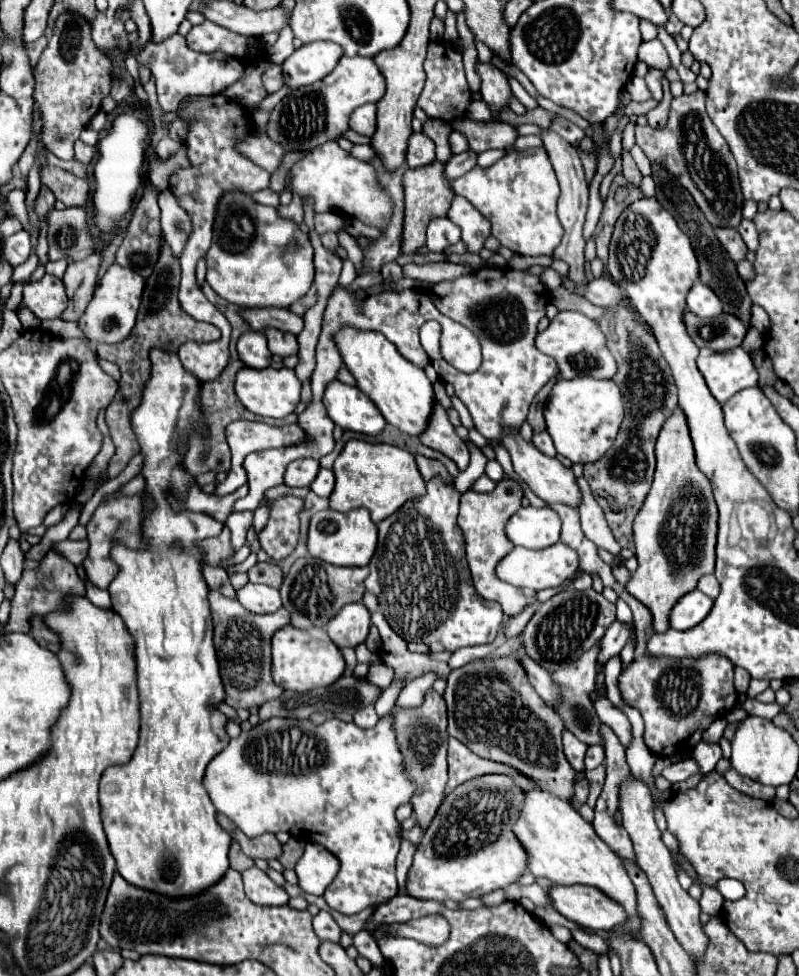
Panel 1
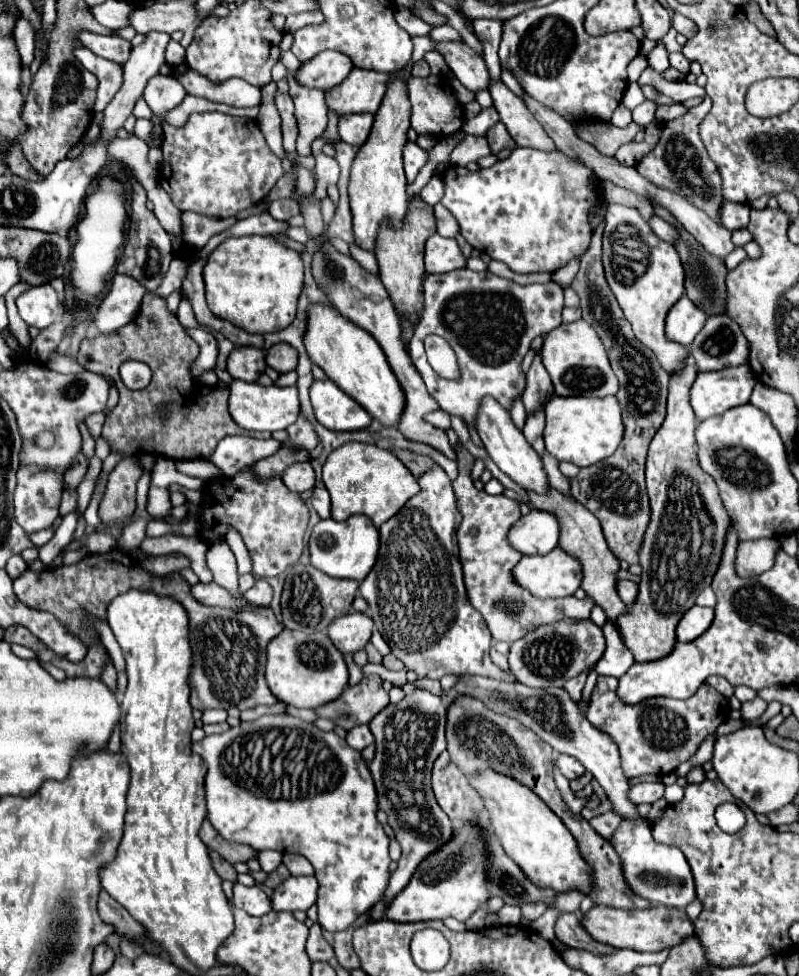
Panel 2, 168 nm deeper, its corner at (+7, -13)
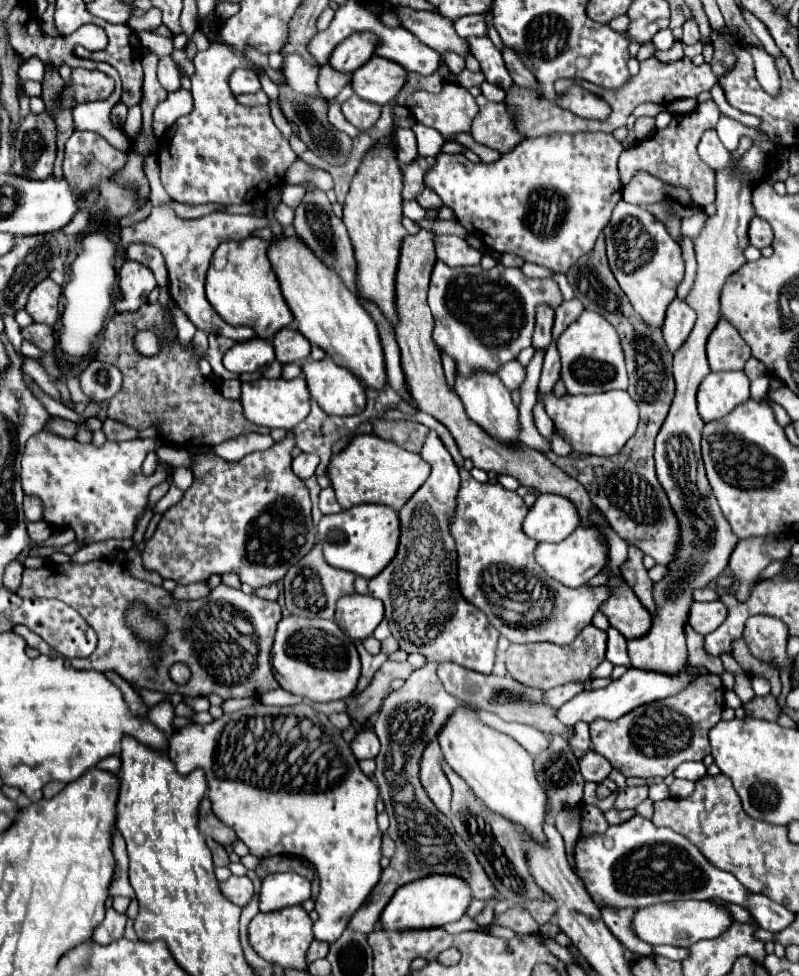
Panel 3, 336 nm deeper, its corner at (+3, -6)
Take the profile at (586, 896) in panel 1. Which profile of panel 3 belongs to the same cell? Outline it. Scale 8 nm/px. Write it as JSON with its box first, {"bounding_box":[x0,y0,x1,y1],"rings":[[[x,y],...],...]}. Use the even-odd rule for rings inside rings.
{"bounding_box":[633,900,733,947],"rings":[[[679,900],[674,902],[659,903],[655,907],[639,909],[633,919],[635,933],[651,943],[651,945],[673,945],[673,947],[691,947],[701,939],[715,939],[723,931],[727,931],[733,923],[729,909],[715,905],[704,900]]]}

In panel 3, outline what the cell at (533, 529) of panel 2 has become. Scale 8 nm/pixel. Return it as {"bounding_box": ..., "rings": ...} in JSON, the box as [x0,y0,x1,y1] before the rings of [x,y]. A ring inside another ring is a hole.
{"bounding_box":[523,493,581,543],"rings":[[[543,493],[529,509],[523,531],[539,543],[559,543],[569,537],[579,527],[579,523],[581,519],[577,507],[567,497]]]}

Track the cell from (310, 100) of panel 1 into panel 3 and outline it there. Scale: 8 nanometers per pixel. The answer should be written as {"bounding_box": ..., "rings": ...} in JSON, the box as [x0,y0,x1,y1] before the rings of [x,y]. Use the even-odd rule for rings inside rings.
{"bounding_box":[353,55,407,105],"rings":[[[373,55],[353,73],[353,89],[359,97],[385,105],[397,97],[407,81],[407,71],[399,63]]]}

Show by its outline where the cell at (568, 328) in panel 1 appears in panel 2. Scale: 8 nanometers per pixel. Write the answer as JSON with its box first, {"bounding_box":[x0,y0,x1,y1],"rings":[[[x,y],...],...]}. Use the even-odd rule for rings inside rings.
{"bounding_box":[541,320,617,398],"rings":[[[583,320],[561,324],[549,334],[545,334],[541,346],[541,360],[547,368],[557,396],[595,396],[605,398],[617,392],[617,378],[609,366],[607,352],[597,336],[597,332]]]}

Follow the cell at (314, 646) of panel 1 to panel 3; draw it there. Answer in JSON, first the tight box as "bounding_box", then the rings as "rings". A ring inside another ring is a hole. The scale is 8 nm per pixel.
{"bounding_box":[271,615,361,701],"rings":[[[289,615],[279,621],[271,649],[271,665],[275,679],[285,691],[311,701],[335,701],[351,697],[361,673],[355,643],[349,635],[343,635],[335,621],[307,619],[297,615]]]}

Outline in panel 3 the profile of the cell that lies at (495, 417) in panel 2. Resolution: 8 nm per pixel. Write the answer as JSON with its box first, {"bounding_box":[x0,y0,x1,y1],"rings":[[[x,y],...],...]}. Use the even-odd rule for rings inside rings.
{"bounding_box":[455,371,519,443],"rings":[[[455,371],[455,393],[463,401],[467,415],[479,427],[483,427],[489,435],[495,435],[495,439],[503,439],[505,443],[517,441],[517,433],[519,433],[517,407],[511,401],[509,389],[503,385],[503,381],[497,375],[493,375],[489,371],[475,371],[473,375],[467,377],[467,375],[461,375],[459,371]]]}

